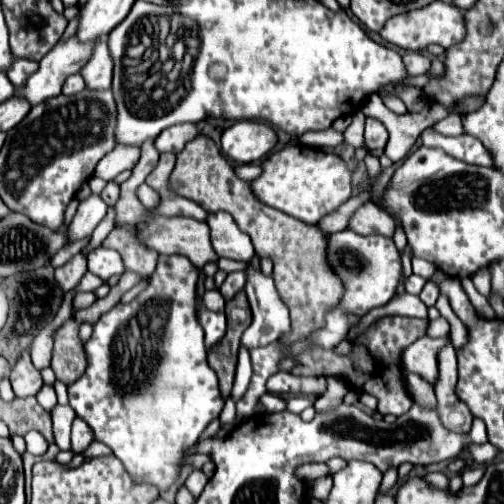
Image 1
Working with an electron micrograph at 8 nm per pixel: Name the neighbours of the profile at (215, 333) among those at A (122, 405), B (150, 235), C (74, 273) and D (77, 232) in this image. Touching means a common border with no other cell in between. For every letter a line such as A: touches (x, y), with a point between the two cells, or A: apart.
A: touches (202, 328)
B: apart
C: apart
D: apart

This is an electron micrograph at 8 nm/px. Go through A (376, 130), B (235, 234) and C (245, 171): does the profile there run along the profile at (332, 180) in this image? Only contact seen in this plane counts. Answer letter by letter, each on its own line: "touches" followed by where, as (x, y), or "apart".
A: apart
B: apart
C: touches (260, 174)

